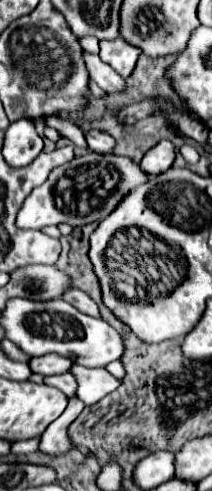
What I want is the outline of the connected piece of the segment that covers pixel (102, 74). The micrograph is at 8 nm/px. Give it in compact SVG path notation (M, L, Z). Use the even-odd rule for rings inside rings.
M82 51L82 57L86 61L86 69L90 73L90 79L94 79L106 93L118 93L124 91L124 79L110 69L110 65L102 63L98 55Z

